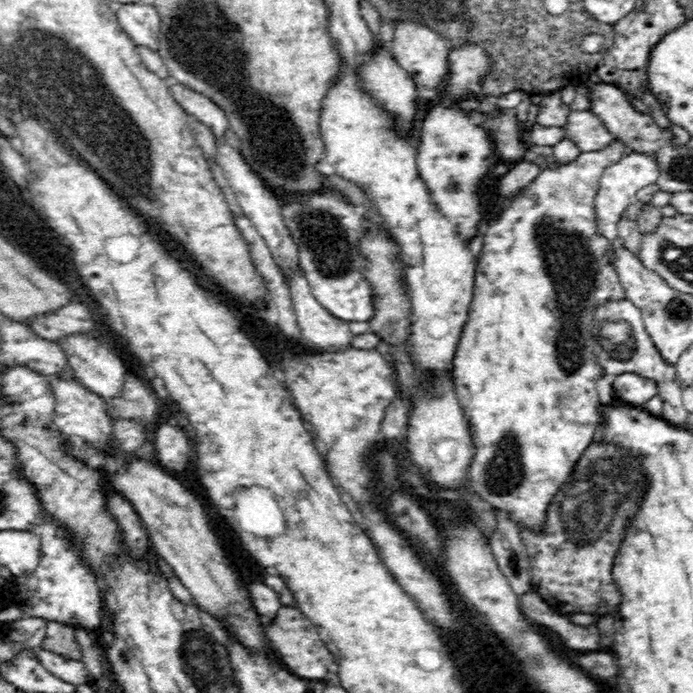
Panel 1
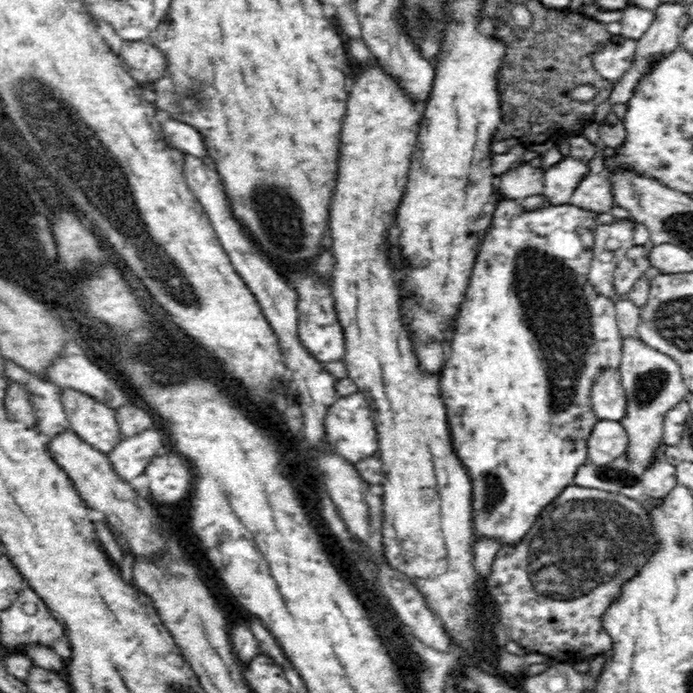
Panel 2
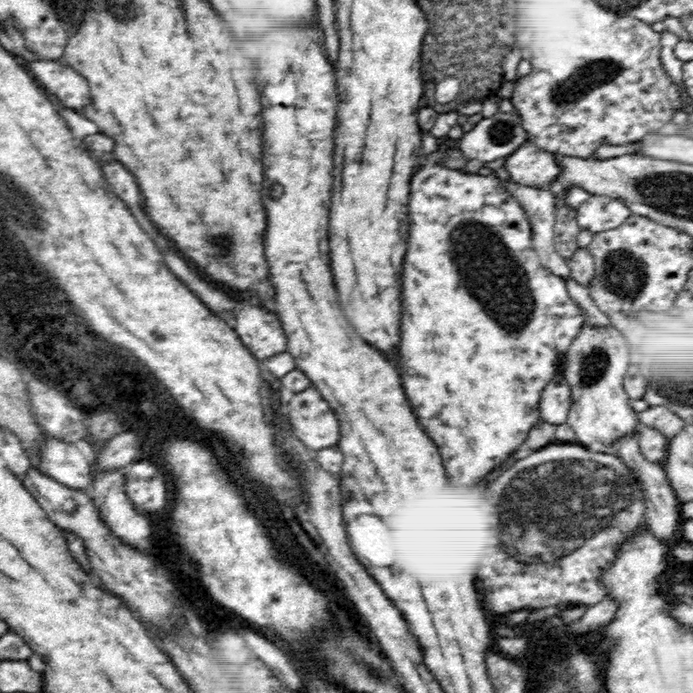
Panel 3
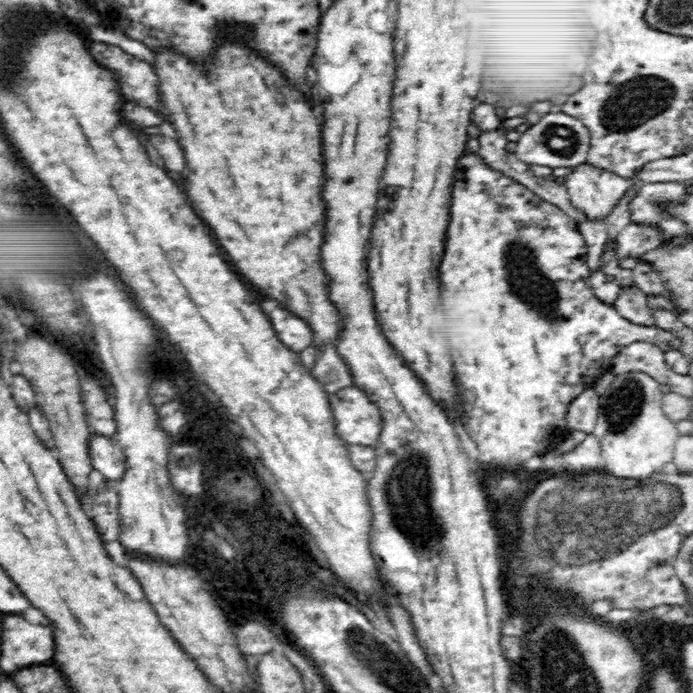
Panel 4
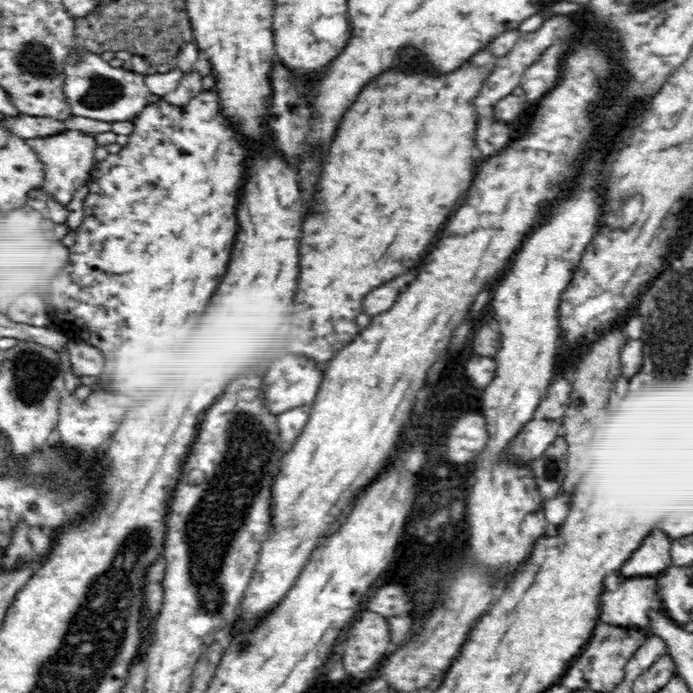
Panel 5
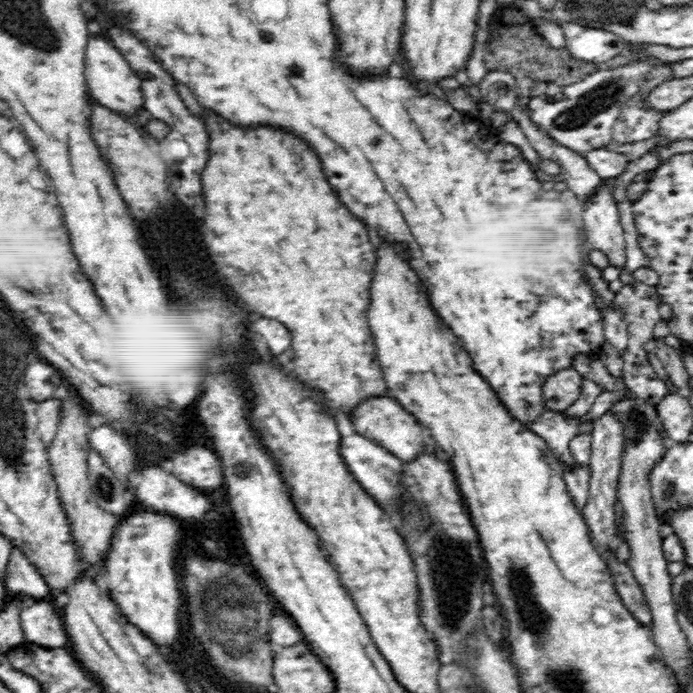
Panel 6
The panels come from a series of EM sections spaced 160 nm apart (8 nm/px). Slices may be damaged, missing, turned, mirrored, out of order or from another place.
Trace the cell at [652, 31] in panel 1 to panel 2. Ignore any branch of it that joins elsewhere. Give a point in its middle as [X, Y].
[664, 36]

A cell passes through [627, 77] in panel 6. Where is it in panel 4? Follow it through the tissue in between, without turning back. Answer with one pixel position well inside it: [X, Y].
[558, 141]

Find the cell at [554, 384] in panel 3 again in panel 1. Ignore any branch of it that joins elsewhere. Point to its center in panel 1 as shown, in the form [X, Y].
[630, 389]

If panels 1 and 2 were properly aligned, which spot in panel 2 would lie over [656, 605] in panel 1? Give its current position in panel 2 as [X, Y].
[630, 662]

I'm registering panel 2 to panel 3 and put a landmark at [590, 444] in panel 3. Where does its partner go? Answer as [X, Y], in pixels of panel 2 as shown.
[630, 484]

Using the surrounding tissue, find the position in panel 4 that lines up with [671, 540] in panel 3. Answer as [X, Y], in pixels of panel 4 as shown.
[692, 565]

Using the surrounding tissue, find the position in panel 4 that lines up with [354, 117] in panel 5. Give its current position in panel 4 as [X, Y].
[313, 152]

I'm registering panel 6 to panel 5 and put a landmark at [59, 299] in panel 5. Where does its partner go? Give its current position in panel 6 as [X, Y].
[604, 341]

